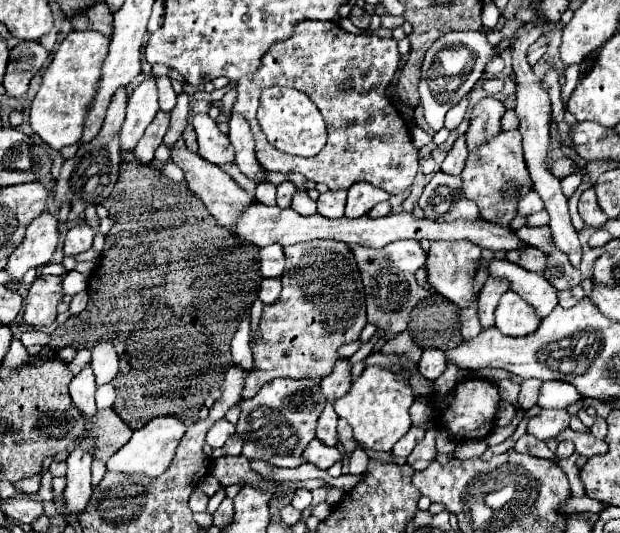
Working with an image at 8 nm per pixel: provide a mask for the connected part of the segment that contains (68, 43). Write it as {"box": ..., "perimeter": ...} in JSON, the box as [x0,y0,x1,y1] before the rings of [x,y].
{"box":[29,31,109,149],"perimeter":[[[71,31],[59,45],[53,63],[43,75],[39,93],[31,103],[29,123],[31,129],[53,149],[63,149],[65,145],[79,143],[85,115],[89,113],[89,103],[97,93],[97,79],[101,79],[101,63],[105,61],[105,51],[109,51],[109,37],[97,31]]]}

